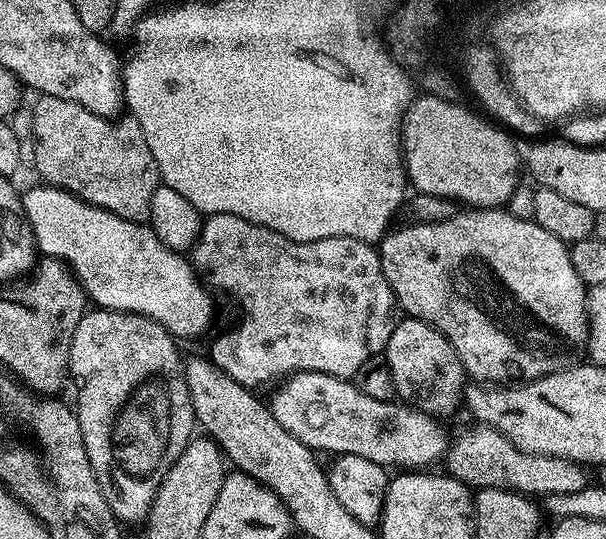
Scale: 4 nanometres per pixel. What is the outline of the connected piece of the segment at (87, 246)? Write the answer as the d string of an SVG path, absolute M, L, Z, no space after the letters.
M38 183L35 189L23 192L21 198L22 212L26 214L37 252L42 257L61 261L74 274L95 306L116 309L119 313L139 313L160 323L160 327L167 329L175 339L198 337L209 327L214 307L206 295L207 288L199 281L191 262L183 254L160 243L149 224L120 219L120 215L112 211L80 200L75 193L55 189L45 183Z

